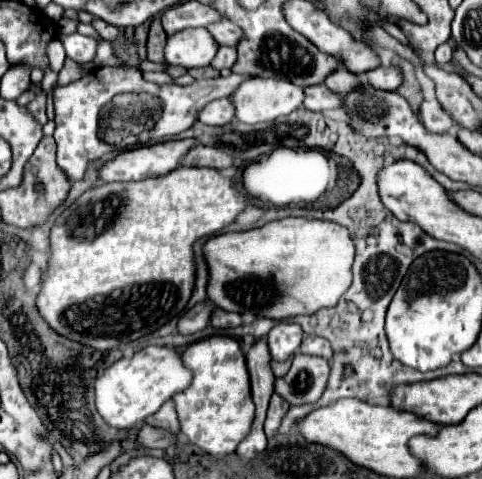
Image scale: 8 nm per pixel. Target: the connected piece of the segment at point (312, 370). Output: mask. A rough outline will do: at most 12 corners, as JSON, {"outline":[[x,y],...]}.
{"outline":[[297,353],[275,391],[291,405],[315,403],[331,363]]}

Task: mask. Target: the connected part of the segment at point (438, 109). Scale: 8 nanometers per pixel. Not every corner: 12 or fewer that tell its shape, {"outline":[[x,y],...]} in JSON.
{"outline":[[437,99],[423,101],[421,123],[429,133],[451,133],[453,119]]}

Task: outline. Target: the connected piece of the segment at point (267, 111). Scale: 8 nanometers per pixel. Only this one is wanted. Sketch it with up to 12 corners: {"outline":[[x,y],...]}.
{"outline":[[251,77],[231,99],[239,121],[261,123],[301,107],[291,81]]}

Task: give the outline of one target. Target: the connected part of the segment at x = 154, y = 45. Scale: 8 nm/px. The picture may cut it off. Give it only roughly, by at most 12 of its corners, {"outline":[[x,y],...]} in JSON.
{"outline":[[151,21],[147,39],[147,57],[153,63],[163,63],[167,35],[161,21]]}

